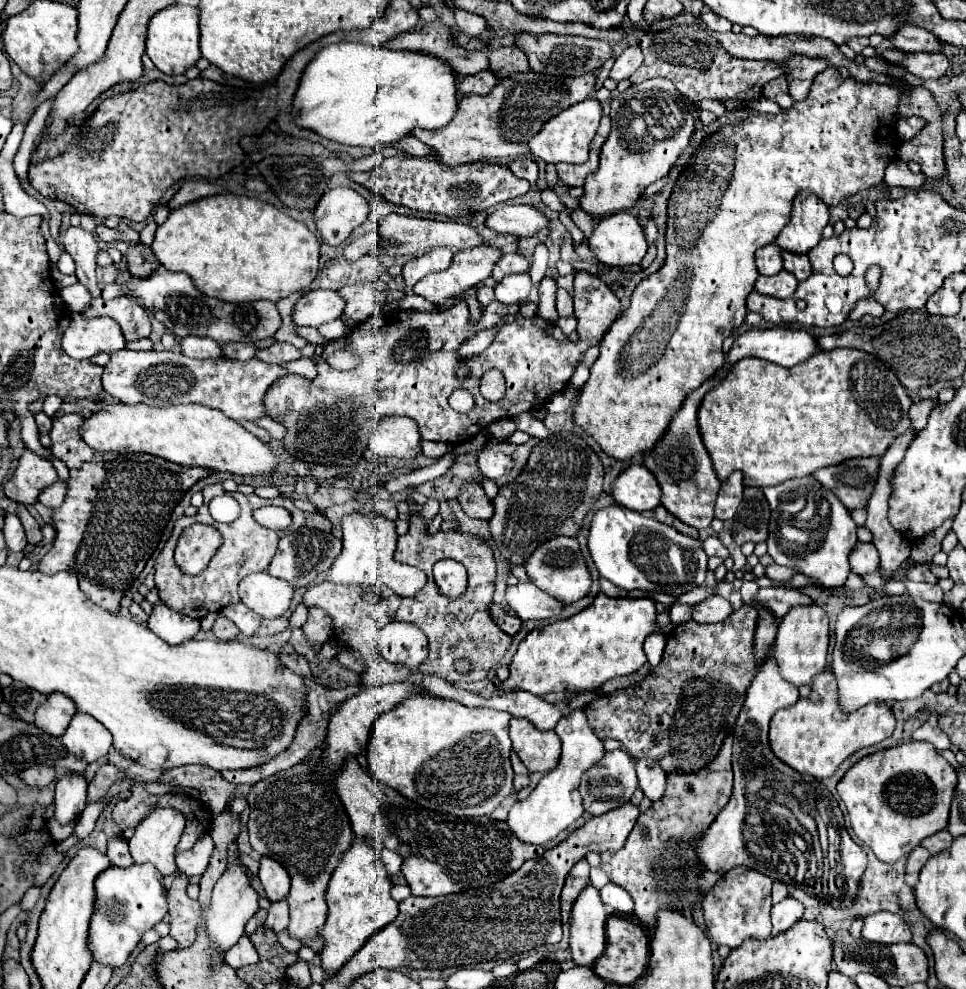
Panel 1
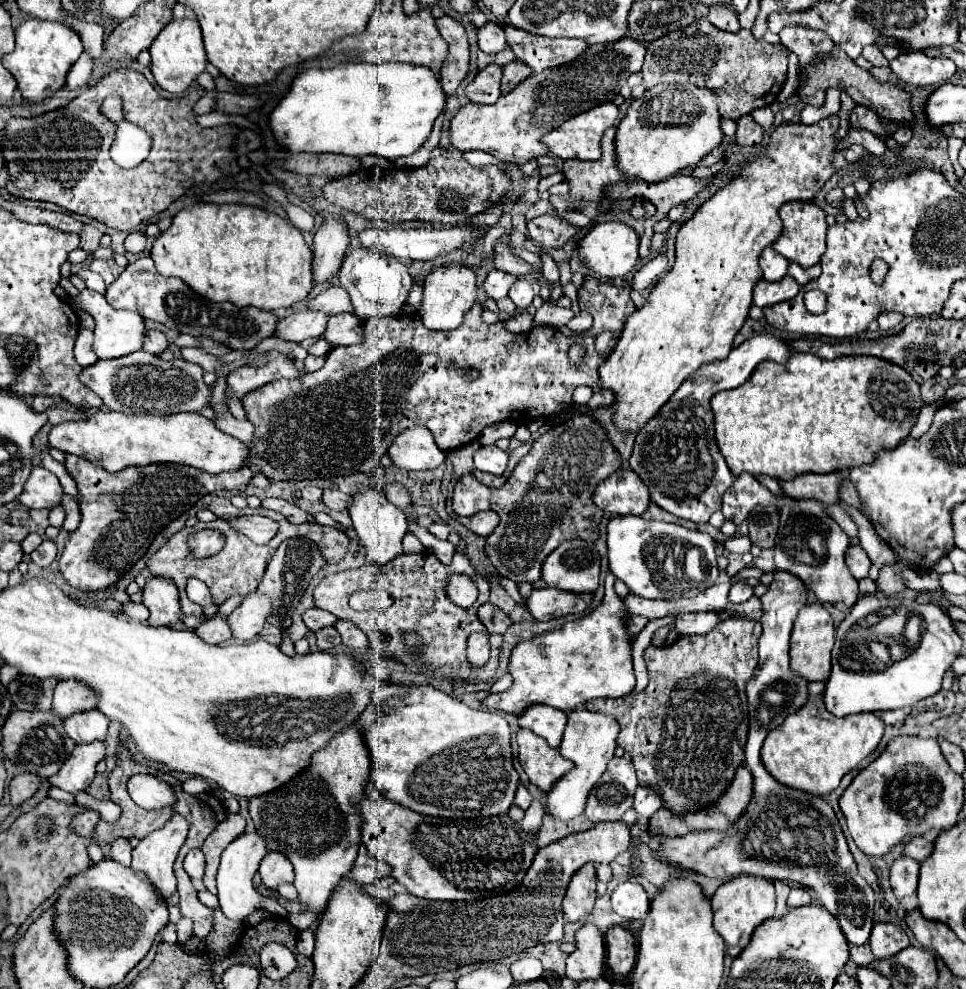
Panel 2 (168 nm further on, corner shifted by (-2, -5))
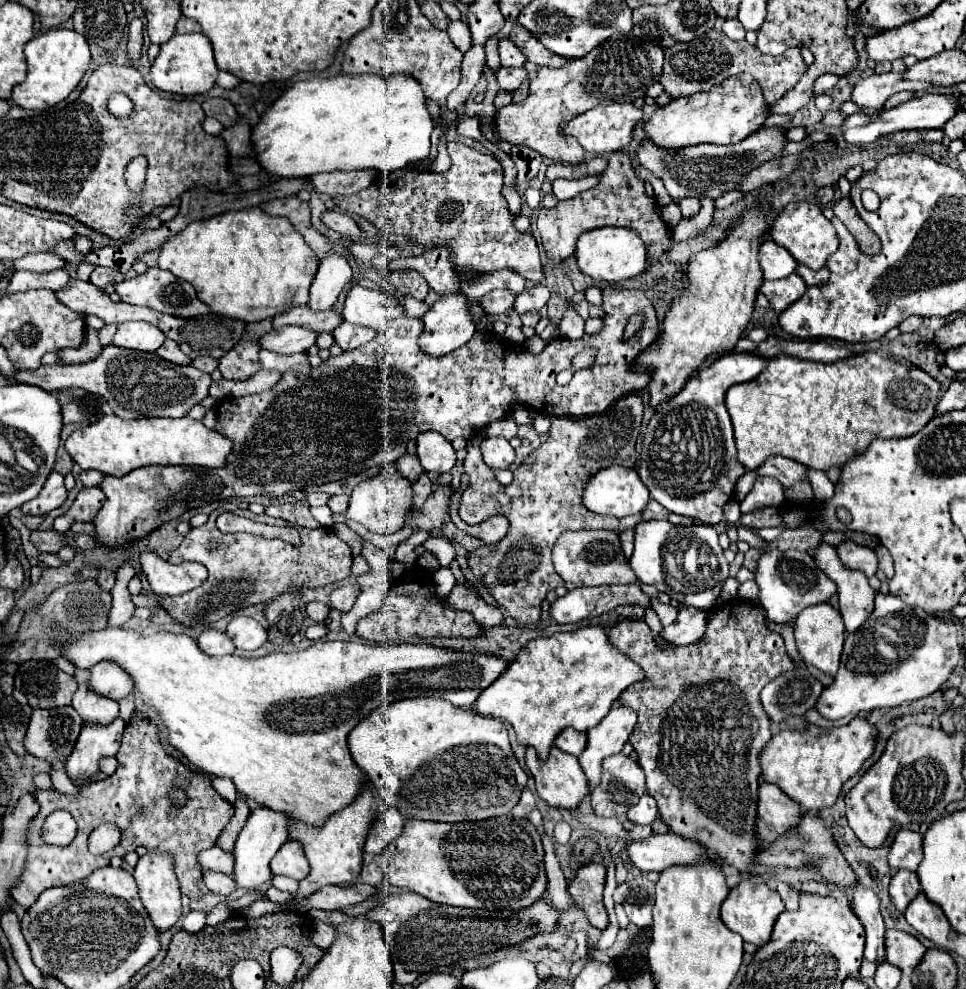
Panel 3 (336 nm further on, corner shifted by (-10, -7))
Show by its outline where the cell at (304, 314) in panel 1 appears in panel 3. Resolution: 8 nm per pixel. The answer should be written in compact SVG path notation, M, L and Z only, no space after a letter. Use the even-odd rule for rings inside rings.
M281 327L271 329L259 339L259 347L273 351L277 355L293 355L305 353L311 345L315 345L317 333L307 331L303 327Z

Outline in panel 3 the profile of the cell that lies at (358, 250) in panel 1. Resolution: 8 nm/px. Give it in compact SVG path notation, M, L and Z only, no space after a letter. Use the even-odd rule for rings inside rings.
M325 211L321 215L321 223L327 225L331 231L339 233L341 237L349 237L349 239L363 237L363 231L357 227L357 223L339 211Z

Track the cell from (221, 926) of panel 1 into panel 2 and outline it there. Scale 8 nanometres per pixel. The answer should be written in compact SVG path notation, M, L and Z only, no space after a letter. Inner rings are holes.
M245 833L243 837L237 837L221 855L221 865L217 873L217 889L219 889L219 905L225 915L233 917L233 921L245 921L253 911L257 909L273 909L273 915L287 915L287 911L269 897L263 897L253 887L253 875L259 869L261 857L267 853L263 839L257 833Z

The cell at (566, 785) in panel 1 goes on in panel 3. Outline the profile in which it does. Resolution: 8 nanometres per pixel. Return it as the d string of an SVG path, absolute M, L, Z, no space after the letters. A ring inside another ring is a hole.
M615 705L599 725L587 731L587 747L579 755L579 761L589 779L591 789L595 787L595 783L599 783L601 761L605 759L605 755L615 755L623 749L625 741L635 729L635 723L637 723L637 713L633 709Z

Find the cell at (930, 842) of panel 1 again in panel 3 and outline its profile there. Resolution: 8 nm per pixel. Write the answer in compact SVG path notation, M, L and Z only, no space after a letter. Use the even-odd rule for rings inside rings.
M909 829L897 831L889 849L889 857L887 857L889 867L917 871L921 857L923 857L923 835Z

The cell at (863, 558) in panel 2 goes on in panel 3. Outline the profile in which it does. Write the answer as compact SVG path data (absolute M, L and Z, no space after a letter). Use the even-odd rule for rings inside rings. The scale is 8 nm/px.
M845 541L841 545L837 545L837 555L841 559L841 563L849 569L859 569L863 571L867 577L871 577L877 571L877 555L875 551L861 547L853 541Z

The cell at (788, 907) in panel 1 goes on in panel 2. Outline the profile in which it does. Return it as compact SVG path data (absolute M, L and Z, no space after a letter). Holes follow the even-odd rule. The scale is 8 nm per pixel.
M791 889L789 893L789 899L787 899L787 907L805 907L805 905L811 905L811 895L807 889Z

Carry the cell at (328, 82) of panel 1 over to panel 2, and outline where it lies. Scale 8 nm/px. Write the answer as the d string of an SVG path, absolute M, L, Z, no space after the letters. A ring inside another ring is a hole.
M347 61L347 63L339 63L331 69L305 69L303 73L299 73L289 89L289 93L281 99L281 103L275 107L275 111L269 115L269 125L273 129L273 135L277 139L277 143L285 145L289 151L293 153L301 153L301 151L307 151L307 153L343 153L343 155L351 155L351 157L361 157L361 155L377 155L377 157L385 157L385 159L391 159L391 157L401 157L401 155L411 155L415 153L431 135L433 131L433 123L435 119L441 115L441 111L445 109L445 91L441 87L441 81L437 79L437 75L423 67L423 65L409 65L409 63L381 63L381 65L373 65L373 63L367 63L367 61Z

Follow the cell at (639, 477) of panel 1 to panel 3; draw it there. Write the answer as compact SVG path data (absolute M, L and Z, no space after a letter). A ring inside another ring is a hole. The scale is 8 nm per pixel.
M611 465L611 467L597 471L595 475L589 477L587 487L583 489L585 509L589 509L591 513L599 513L599 515L613 515L613 517L635 515L647 507L647 501L649 501L647 487L643 487L643 481L639 479L637 471L621 467L621 465Z

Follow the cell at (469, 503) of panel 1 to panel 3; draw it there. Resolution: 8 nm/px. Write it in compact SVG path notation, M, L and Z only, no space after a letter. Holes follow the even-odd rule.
M453 492L449 500L451 519L459 529L465 531L465 533L471 535L471 537L481 539L481 541L487 543L487 545L497 543L497 541L501 541L501 539L507 535L509 523L507 523L507 519L503 519L501 515L495 515L495 517L491 517L491 519L479 523L479 525L468 525L462 521L458 512L460 499L460 494Z

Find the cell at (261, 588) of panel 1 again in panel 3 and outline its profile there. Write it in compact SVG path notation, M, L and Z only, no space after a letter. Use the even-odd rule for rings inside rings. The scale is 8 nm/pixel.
M233 617L225 633L235 643L237 649L245 651L259 649L267 641L265 629L251 617Z

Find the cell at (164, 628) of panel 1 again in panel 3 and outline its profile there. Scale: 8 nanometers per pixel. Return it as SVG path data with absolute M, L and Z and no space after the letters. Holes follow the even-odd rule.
M155 551L141 553L139 563L155 595L181 595L199 587L207 579L207 569L201 563L173 565L161 559Z

